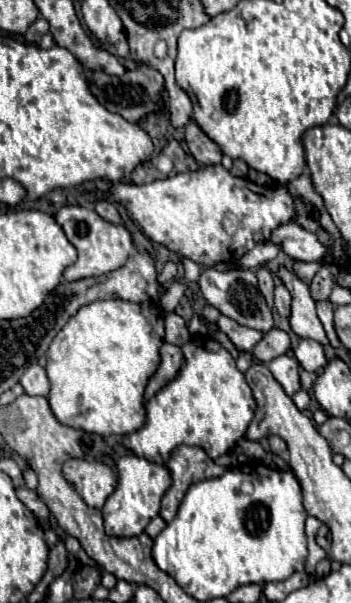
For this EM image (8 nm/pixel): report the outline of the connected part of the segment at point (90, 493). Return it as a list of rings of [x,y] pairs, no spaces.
[[[83,458],[68,459],[64,463],[64,479],[76,489],[88,507],[102,509],[106,497],[114,491],[116,477],[102,461]]]

